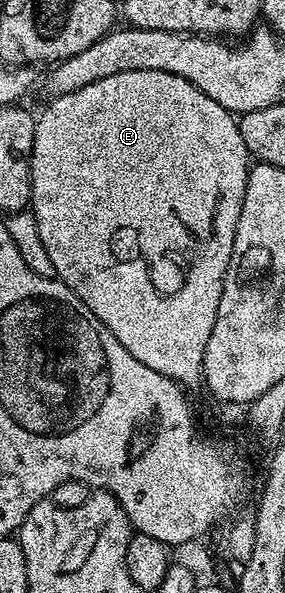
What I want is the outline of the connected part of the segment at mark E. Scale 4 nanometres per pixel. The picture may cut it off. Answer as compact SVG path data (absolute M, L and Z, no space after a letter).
M122 71L122 75L109 75L106 79L98 79L98 83L90 83L90 87L82 87L82 91L70 91L70 95L62 95L58 100L52 99L49 102L49 105L36 117L34 147L32 148L32 204L30 211L34 215L34 219L38 219L38 235L46 247L46 255L50 255L50 263L54 263L56 277L63 285L70 287L70 291L74 291L74 295L78 295L78 299L82 299L82 303L86 303L86 307L90 307L94 319L98 319L98 323L102 323L102 327L106 327L106 331L110 331L110 335L114 335L114 339L118 339L118 343L122 343L122 347L126 347L126 351L130 351L130 355L134 355L134 359L138 359L138 363L146 363L146 367L150 367L150 371L158 371L158 375L166 375L173 379L188 377L194 372L197 374L204 368L206 343L210 343L210 331L214 331L214 319L218 319L218 299L222 299L222 283L226 279L226 267L230 267L230 251L234 251L234 231L238 231L238 215L242 215L242 199L246 195L250 154L246 143L242 143L239 120L228 110L223 109L221 105L214 103L214 99L210 99L210 95L202 95L202 91L198 91L198 87L194 87L190 83L186 83L186 79L182 79L178 75L170 75L166 71L154 71L153 73Z

